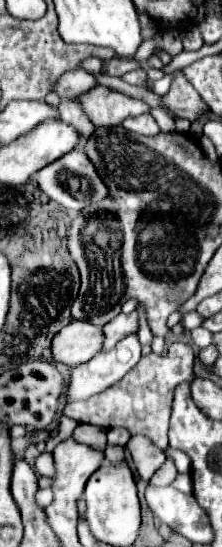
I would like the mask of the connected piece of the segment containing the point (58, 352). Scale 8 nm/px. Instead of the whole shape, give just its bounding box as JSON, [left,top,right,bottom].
[53,319,103,367]

